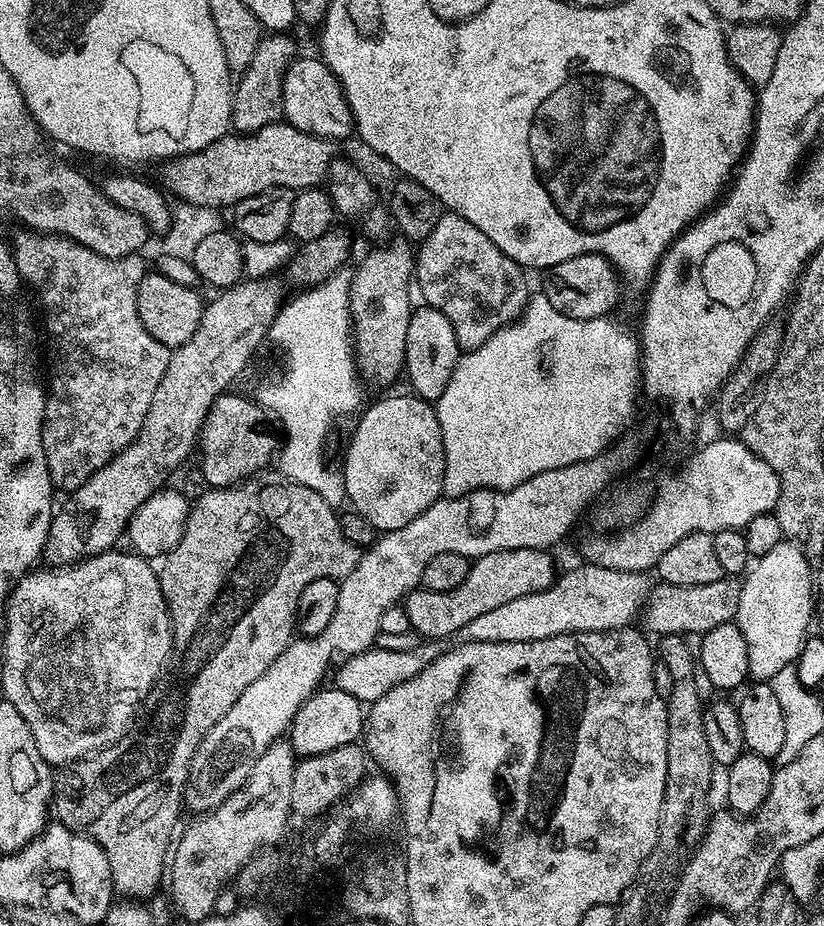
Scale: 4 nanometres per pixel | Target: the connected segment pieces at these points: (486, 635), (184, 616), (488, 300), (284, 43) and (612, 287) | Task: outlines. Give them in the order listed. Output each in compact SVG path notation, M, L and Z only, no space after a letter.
M580 562L577 568L569 572L561 571L556 582L546 590L538 590L534 594L522 594L511 602L497 606L486 614L466 622L462 630L450 637L453 645L469 644L470 642L534 642L542 638L550 638L567 632L613 632L615 628L627 628L633 623L632 619L643 613L644 606L650 595L649 577L643 572L623 572L610 570L597 564Z
M265 470L255 476L249 476L247 480L241 482L241 484L231 484L228 488L208 488L204 490L204 493L195 501L191 501L188 510L188 521L184 523L184 533L182 538L178 542L178 546L174 546L163 557L164 565L159 565L158 575L160 578L160 585L162 586L162 594L166 598L166 606L168 607L168 613L172 619L172 655L169 656L167 665L160 677L157 678L156 684L148 691L148 696L142 705L142 715L139 717L138 723L129 731L122 739L116 740L112 744L107 744L106 747L100 749L99 752L92 753L91 756L85 756L83 760L76 760L73 764L63 765L55 773L54 776L54 816L61 824L65 824L70 830L75 832L81 832L83 836L88 836L94 842L98 842L98 846L104 848L106 854L106 862L110 862L110 874L112 875L112 887L121 897L131 898L137 902L144 902L149 897L155 895L158 889L161 887L160 879L165 879L166 876L166 848L170 844L173 837L177 835L178 827L176 823L180 820L180 808L182 812L182 805L184 804L184 793L188 786L188 771L190 770L190 762L194 758L194 754L198 750L198 746L202 742L202 738L207 734L211 728L218 722L218 718L222 718L222 714L226 714L226 710L230 710L230 706L234 706L234 702L238 702L238 698L242 694L242 690L246 690L246 686L250 686L250 682L254 682L254 678L262 678L262 674L266 674L266 670L274 662L274 658L278 658L278 654L282 654L282 650L286 650L286 646L293 639L294 629L296 626L296 611L298 610L298 598L302 598L302 590L306 590L306 586L310 586L310 582L314 582L318 578L326 578L327 576L334 581L341 581L344 577L350 574L350 570L354 570L354 566L358 566L362 555L362 549L358 546L354 546L354 542L350 542L346 538L346 534L342 534L340 529L340 518L337 509L333 505L328 504L322 498L322 494L318 494L314 490L310 490L310 486L300 484L297 480L293 480L279 471L272 472L273 470Z
M445 211L442 218L438 218L438 226L430 230L425 240L419 241L416 252L416 271L414 284L420 287L420 296L427 307L438 310L450 318L450 326L454 326L454 338L458 338L458 346L464 352L473 352L486 338L490 338L507 324L514 324L518 317L524 313L524 308L529 302L528 280L525 269L518 262L514 262L474 222L466 222L458 214Z
M268 34L261 39L258 50L254 53L254 62L250 62L248 71L234 84L231 127L237 133L257 132L271 124L281 123L284 114L282 102L284 75L297 56L296 44L288 34Z
M578 254L574 258L566 258L566 262L558 262L553 268L543 273L544 288L542 295L550 298L550 306L566 318L598 318L608 316L611 308L620 300L622 281L616 268L605 256L594 254Z

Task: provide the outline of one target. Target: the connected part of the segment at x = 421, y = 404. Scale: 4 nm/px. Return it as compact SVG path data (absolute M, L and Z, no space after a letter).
M415 394L407 395L384 396L365 407L344 452L347 503L380 534L418 518L422 510L441 499L444 490L442 426L438 426L436 409Z

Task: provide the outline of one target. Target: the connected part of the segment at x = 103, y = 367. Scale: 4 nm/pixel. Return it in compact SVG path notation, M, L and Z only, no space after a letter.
M20 230L13 240L10 240L12 257L16 263L16 269L21 281L28 284L36 291L40 304L44 307L44 328L52 339L52 369L46 372L46 399L44 402L44 449L46 450L46 462L52 475L52 483L57 489L65 488L65 493L71 494L82 487L91 476L102 466L106 466L123 448L130 446L134 438L142 430L142 424L146 422L146 412L150 410L150 402L154 402L154 392L158 390L158 382L162 382L162 374L166 374L170 350L162 342L158 342L142 326L142 318L138 316L138 286L142 282L146 265L143 255L119 256L118 258L106 258L94 250L90 250L85 244L79 244L66 236L58 236L51 232L33 232Z

